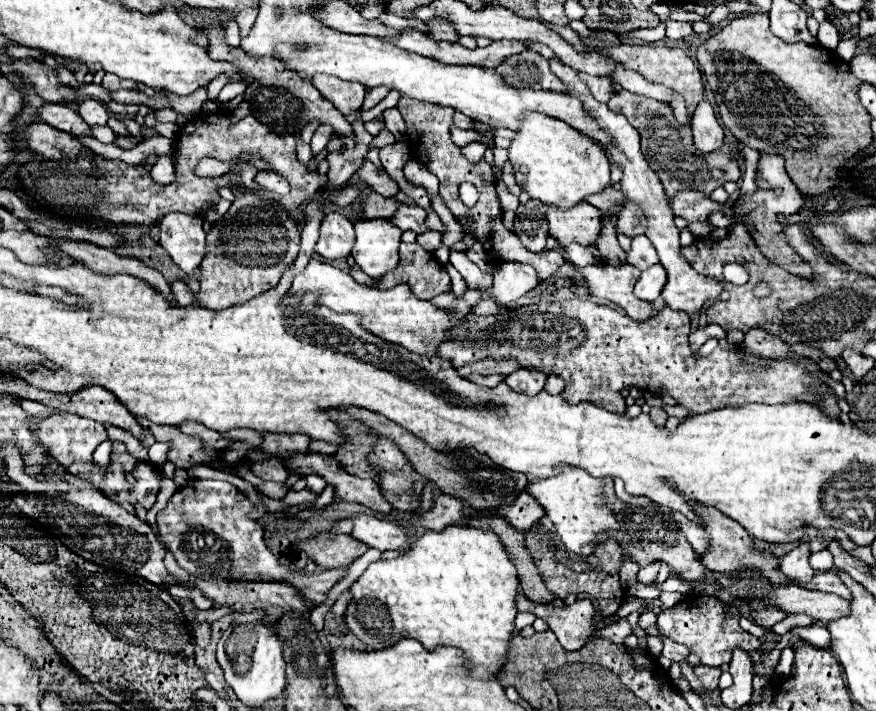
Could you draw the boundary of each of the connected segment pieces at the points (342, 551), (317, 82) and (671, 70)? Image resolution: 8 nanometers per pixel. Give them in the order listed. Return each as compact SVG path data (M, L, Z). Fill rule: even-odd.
M323 532L317 538L311 538L307 542L301 542L299 548L317 564L323 568L341 568L349 566L353 560L363 556L369 546L361 544L359 540L353 540L353 536L347 534L331 534Z
M317 74L311 78L311 82L321 92L321 96L327 98L343 116L357 112L363 104L365 88L357 82L345 82L329 74Z
M621 44L615 48L601 48L601 54L609 56L611 60L621 62L625 68L637 70L641 72L647 80L665 84L667 88L679 90L679 94L685 98L685 102L689 106L697 106L703 100L703 80L701 80L701 72L697 68L697 64L681 50L681 48L673 48L667 44L655 44L655 46L631 46L631 44Z

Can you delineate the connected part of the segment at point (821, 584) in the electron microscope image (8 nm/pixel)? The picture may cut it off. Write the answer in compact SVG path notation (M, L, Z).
M817 572L811 580L811 584L801 584L803 588L809 588L809 590L825 590L825 592L833 592L833 594L839 594L843 598L851 598L851 592L849 588L839 580L839 576L835 572Z

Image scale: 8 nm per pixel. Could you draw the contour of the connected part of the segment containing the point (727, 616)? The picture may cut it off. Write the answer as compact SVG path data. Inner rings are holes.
M691 594L691 596L685 596L677 606L669 608L669 610L663 610L659 616L657 616L657 628L663 636L671 638L673 642L679 642L679 644L685 644L693 654L697 654L701 658L701 664L705 666L721 666L725 662L731 662L731 654L733 654L733 648L741 648L745 650L753 664L759 664L763 662L763 642L755 636L751 636L749 632L745 632L741 626L739 626L739 618L741 618L741 612L737 606L727 606L723 604L719 598L715 596L703 596L703 594Z

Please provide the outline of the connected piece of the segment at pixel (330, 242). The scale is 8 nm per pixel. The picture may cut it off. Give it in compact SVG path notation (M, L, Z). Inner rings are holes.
M331 212L321 222L321 238L315 246L315 252L319 252L323 258L335 260L335 258L347 258L353 250L353 222L345 216Z

